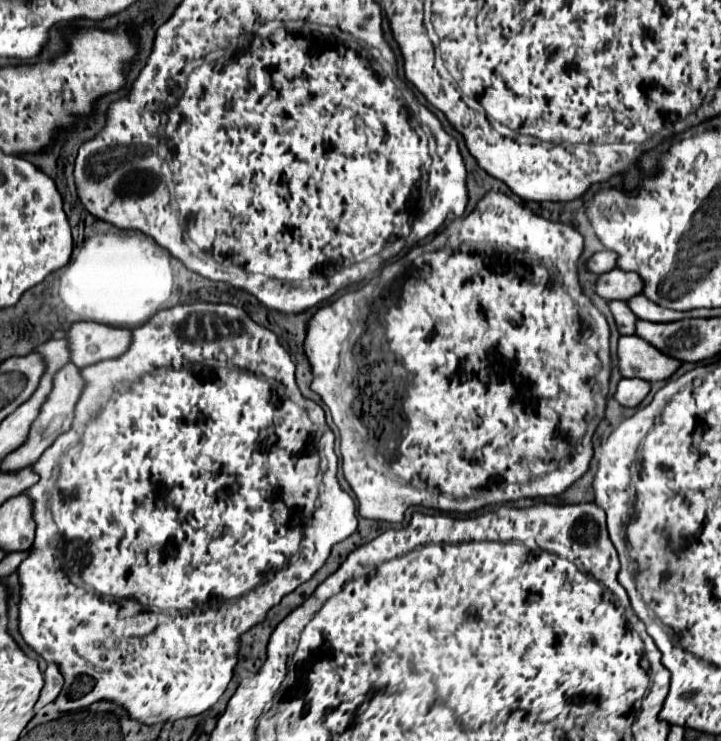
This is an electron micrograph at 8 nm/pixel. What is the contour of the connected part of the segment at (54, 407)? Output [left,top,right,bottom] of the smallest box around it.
[1,363,85,471]

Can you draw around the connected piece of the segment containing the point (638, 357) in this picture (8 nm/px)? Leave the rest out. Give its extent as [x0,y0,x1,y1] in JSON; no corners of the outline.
[619,335,679,381]

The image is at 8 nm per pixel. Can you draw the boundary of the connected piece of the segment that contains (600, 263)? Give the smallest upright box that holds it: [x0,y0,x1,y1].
[587,251,619,275]

